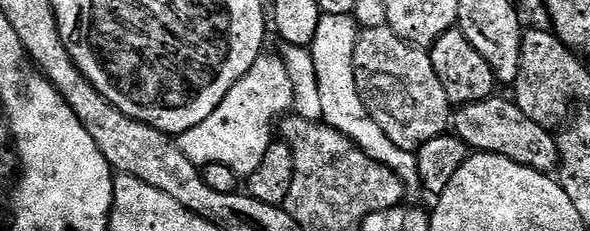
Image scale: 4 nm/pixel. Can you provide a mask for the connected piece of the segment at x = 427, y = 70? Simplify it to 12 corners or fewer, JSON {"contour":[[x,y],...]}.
{"contour":[[387,26],[355,46],[355,86],[403,150],[450,127],[428,51]]}

